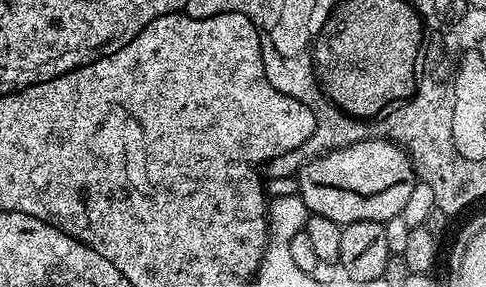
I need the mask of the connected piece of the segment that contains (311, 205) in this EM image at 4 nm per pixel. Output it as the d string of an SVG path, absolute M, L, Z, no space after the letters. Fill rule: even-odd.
M373 136L362 142L362 148L368 148L366 152L382 156L382 182L374 182L372 172L366 176L368 182L360 182L358 176L342 176L342 174L330 174L320 172L314 168L305 166L298 172L298 193L306 204L306 208L312 214L321 214L330 220L347 224L358 220L370 220L371 222L386 223L391 218L400 217L402 208L406 208L406 200L414 188L417 176L416 170L412 167L412 160L408 153L395 142L389 142L379 136ZM386 178L394 178L394 182L386 184ZM352 180L352 182L350 182Z

